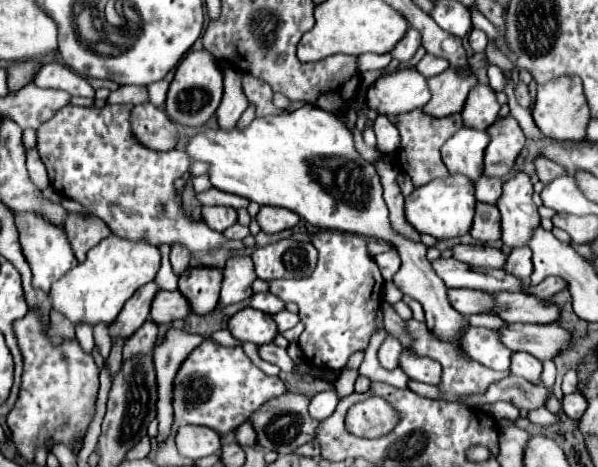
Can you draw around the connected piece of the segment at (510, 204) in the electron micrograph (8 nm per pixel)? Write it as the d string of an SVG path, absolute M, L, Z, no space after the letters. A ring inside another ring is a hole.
M520 171L504 183L496 207L502 213L502 241L510 247L528 245L532 229L540 225L538 207L532 201L534 185L530 177Z

